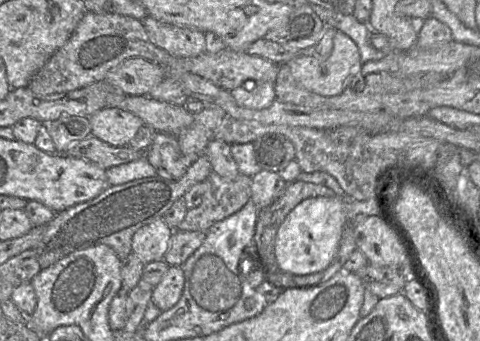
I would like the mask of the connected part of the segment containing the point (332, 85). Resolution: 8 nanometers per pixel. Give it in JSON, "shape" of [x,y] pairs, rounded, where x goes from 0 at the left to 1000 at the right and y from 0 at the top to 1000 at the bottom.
{"shape":[[[700,88],[694,144],[679,176],[665,179],[650,158],[631,152],[596,185],[621,246],[638,264],[675,284],[710,276],[727,252],[733,232],[750,214],[754,188],[742,129],[708,88]]]}

